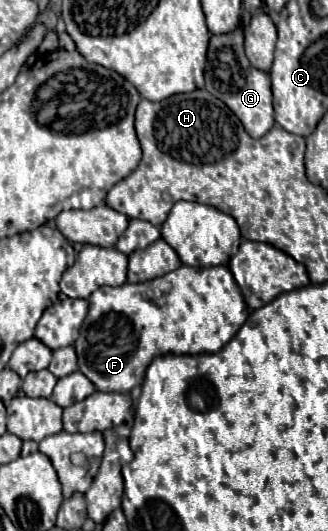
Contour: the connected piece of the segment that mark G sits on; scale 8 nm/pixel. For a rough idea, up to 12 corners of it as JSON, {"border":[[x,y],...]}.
{"border":[[241,25],[211,35],[205,89],[259,139],[271,81],[251,67]]}

